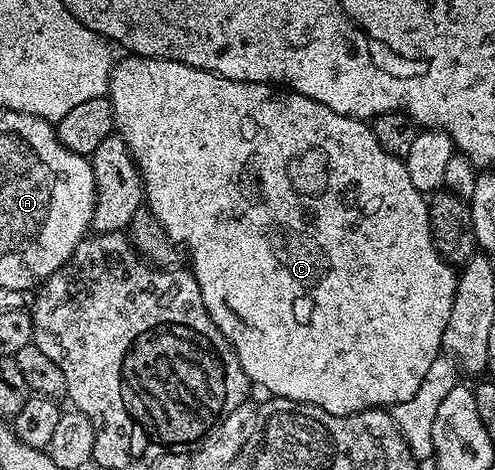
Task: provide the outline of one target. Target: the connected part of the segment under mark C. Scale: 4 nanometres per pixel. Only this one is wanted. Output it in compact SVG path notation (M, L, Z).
M137 54L124 56L124 59L117 61L112 67L112 75L108 81L108 93L106 95L112 102L114 110L115 133L128 145L128 150L132 154L132 159L136 161L136 167L140 169L140 175L144 181L144 196L147 209L152 211L152 215L160 222L160 226L166 232L166 236L171 242L186 251L190 259L190 269L198 280L198 288L202 292L202 304L206 304L206 312L210 312L210 320L218 324L222 336L234 348L242 368L246 372L249 383L261 386L264 390L269 390L269 395L278 398L289 398L295 402L305 402L311 406L322 408L331 414L346 416L347 414L357 414L360 410L375 410L377 408L391 408L396 403L408 401L425 379L426 372L430 369L430 364L442 354L442 336L446 332L446 320L450 320L450 308L454 304L454 292L456 291L457 271L453 269L436 250L436 245L432 243L432 233L430 232L430 216L428 215L428 198L410 181L410 172L406 172L404 160L396 158L374 136L371 125L367 121L350 116L342 116L326 104L318 104L318 100L310 100L301 94L294 94L284 88L277 88L267 82L239 82L218 76L209 70L194 68L190 64L182 64L174 60L165 58L143 58Z

